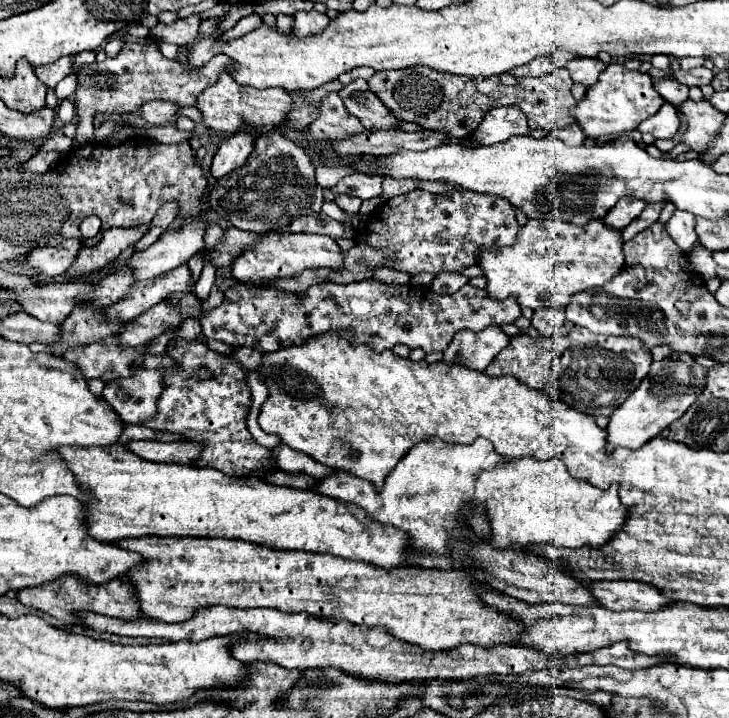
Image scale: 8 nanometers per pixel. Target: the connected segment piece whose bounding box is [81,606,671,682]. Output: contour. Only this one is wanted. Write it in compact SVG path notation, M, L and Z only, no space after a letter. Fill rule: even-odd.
M209 606L199 610L191 620L181 624L167 624L161 620L139 618L135 622L125 622L109 616L99 616L87 612L87 618L81 622L97 632L111 632L119 636L149 636L149 638L167 638L169 642L175 640L193 640L201 642L213 636L229 636L229 634L263 634L267 640L239 640L233 644L233 656L241 662L275 662L287 670L307 670L307 668L327 668L335 666L337 670L347 670L347 674L355 674L357 678L379 678L379 682L415 682L415 680L429 680L429 678L477 678L479 674L525 674L525 672L539 672L553 666L603 666L615 664L625 670L647 668L659 664L663 660L671 660L667 656L647 656L629 650L627 642L617 642L615 646L599 648L585 654L543 654L541 650L531 650L527 646L495 646L495 648L479 648L473 644L459 646L451 652L431 652L423 650L415 644L407 644L401 640L391 638L383 646L371 646L367 642L367 628L353 626L349 622L331 622L311 618L307 614L287 614L281 610L231 610L227 606Z

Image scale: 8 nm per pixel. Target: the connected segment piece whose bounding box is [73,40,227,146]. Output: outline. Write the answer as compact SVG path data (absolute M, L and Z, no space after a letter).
M155 40L149 44L127 42L121 50L133 50L133 56L115 56L105 58L103 62L87 64L75 70L77 90L75 90L75 106L77 106L77 134L73 138L73 146L81 146L85 142L93 142L93 118L95 114L129 114L141 110L145 102L151 100L173 100L181 106L195 106L199 94L213 86L223 74L223 66L227 66L227 56L219 54L208 62L201 70L187 70L177 60L169 60L161 54Z

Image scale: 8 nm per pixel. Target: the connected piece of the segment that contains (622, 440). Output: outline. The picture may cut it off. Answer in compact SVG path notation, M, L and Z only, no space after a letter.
M687 354L671 356L665 362L653 362L649 376L637 386L637 390L611 414L607 426L607 450L617 448L641 448L651 438L659 436L667 426L679 420L687 408L697 400L705 386L705 370L693 362Z

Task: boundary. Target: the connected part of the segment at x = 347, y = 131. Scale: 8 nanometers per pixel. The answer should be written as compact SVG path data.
M335 92L335 94L327 94L321 100L317 120L301 128L299 132L311 140L335 140L335 138L345 138L363 130L365 128L361 126L361 122L355 116L351 116L343 106L339 92Z

